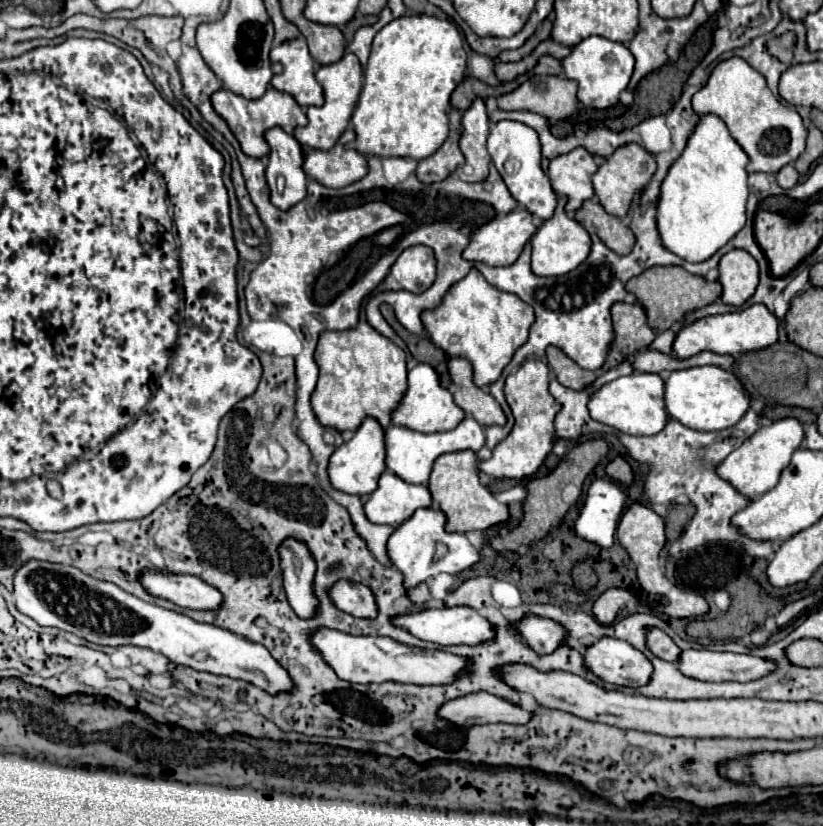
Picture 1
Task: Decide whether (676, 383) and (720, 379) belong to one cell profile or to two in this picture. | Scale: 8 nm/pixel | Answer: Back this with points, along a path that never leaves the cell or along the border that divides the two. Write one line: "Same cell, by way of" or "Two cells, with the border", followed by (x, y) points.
Same cell, by way of (701, 382)

